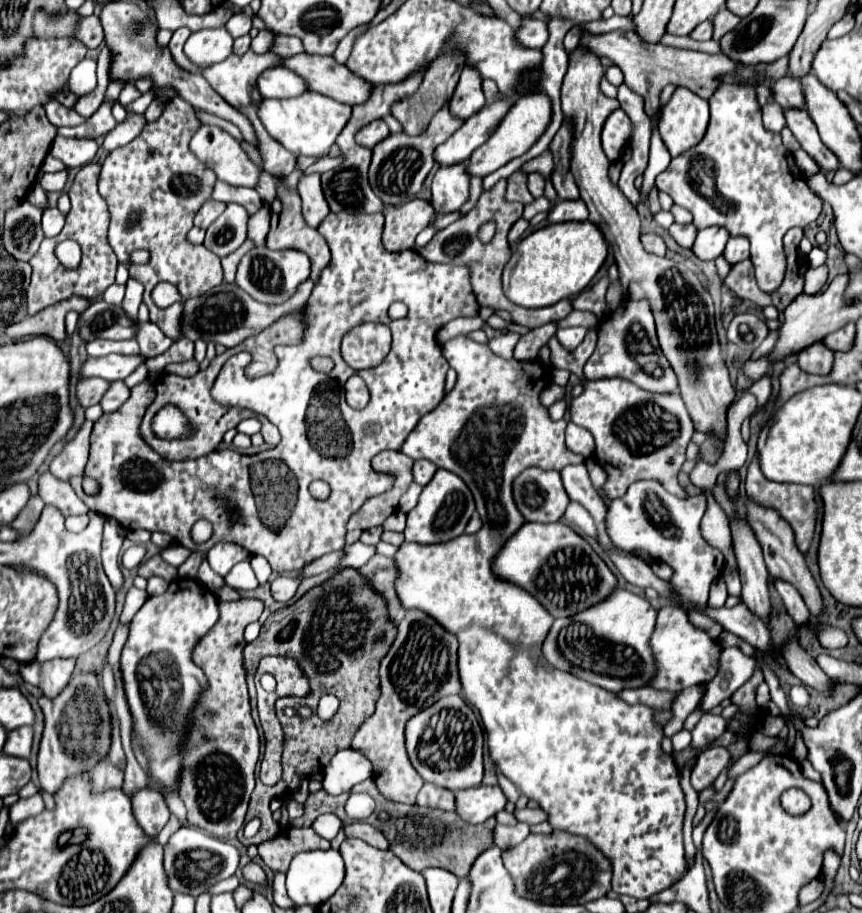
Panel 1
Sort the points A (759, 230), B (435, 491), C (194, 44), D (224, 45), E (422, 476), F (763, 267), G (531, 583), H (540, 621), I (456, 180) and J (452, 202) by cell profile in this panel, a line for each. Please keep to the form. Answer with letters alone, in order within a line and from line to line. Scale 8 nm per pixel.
A F
B
C D
E
G
H
I J

